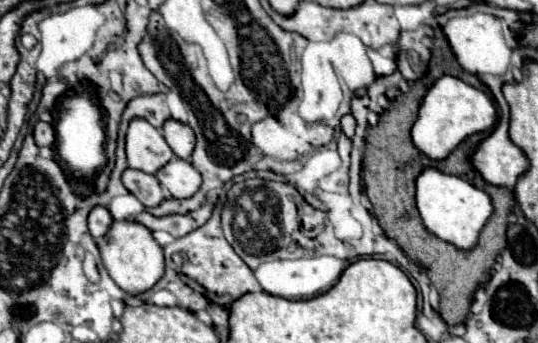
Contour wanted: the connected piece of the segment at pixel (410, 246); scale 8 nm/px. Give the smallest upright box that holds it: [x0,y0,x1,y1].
[363,79,515,325]

